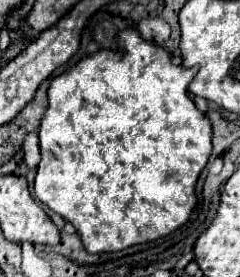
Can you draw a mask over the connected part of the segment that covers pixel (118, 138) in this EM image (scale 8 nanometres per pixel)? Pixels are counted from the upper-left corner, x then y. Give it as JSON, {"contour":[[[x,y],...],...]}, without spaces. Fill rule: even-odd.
{"contour":[[[126,29],[118,33],[118,51],[108,51],[108,49],[100,49],[98,53],[84,57],[80,63],[76,63],[72,69],[64,71],[62,75],[54,77],[48,89],[48,99],[50,99],[50,107],[42,117],[42,125],[40,125],[40,153],[42,153],[42,161],[38,165],[38,175],[34,181],[34,195],[38,201],[42,201],[44,205],[48,205],[54,213],[58,213],[62,219],[70,221],[80,239],[82,245],[88,253],[114,253],[114,251],[122,251],[128,249],[132,245],[142,245],[142,243],[150,243],[154,239],[166,237],[172,231],[180,229],[182,225],[186,225],[192,217],[192,213],[196,211],[198,205],[198,197],[196,197],[196,183],[200,173],[204,171],[210,153],[212,153],[212,127],[210,121],[204,113],[200,113],[194,105],[194,101],[188,97],[188,83],[192,81],[196,69],[184,69],[180,65],[172,65],[170,63],[170,53],[166,53],[160,45],[156,43],[148,43],[140,37],[138,29]]]}

